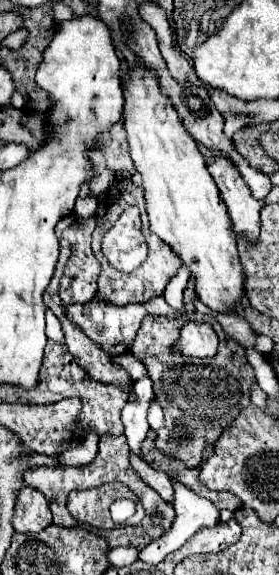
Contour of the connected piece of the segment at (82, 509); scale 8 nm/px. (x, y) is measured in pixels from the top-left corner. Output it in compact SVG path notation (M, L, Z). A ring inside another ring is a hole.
M111 482L107 486L83 490L83 492L71 492L67 500L67 510L77 522L89 524L95 530L111 530L111 528L119 528L119 524L115 524L109 516L109 506L117 498L129 498L137 504L137 512L125 524L139 524L139 520L143 520L145 516L143 506L139 504L135 492L131 492L121 482Z

